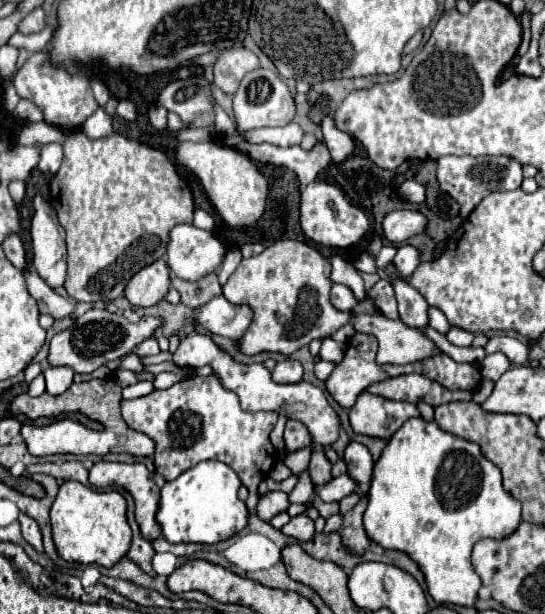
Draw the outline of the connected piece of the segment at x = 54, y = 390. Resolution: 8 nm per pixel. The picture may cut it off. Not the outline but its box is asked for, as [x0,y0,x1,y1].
[44,366,74,396]

